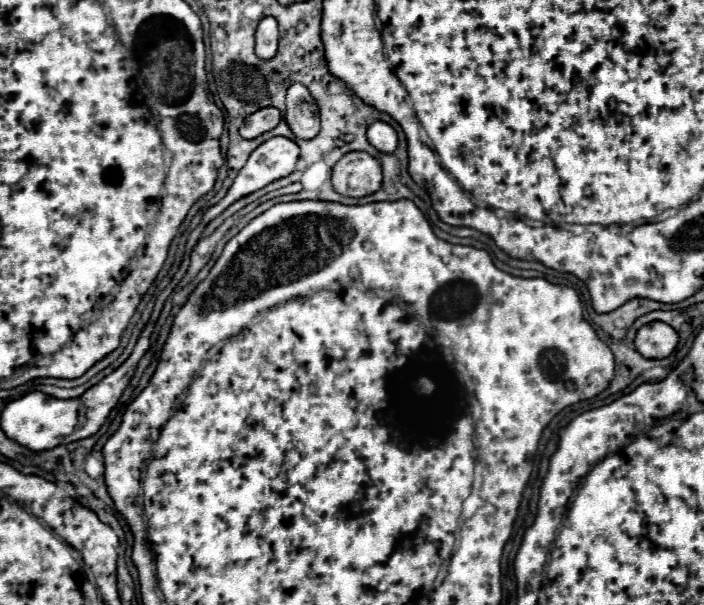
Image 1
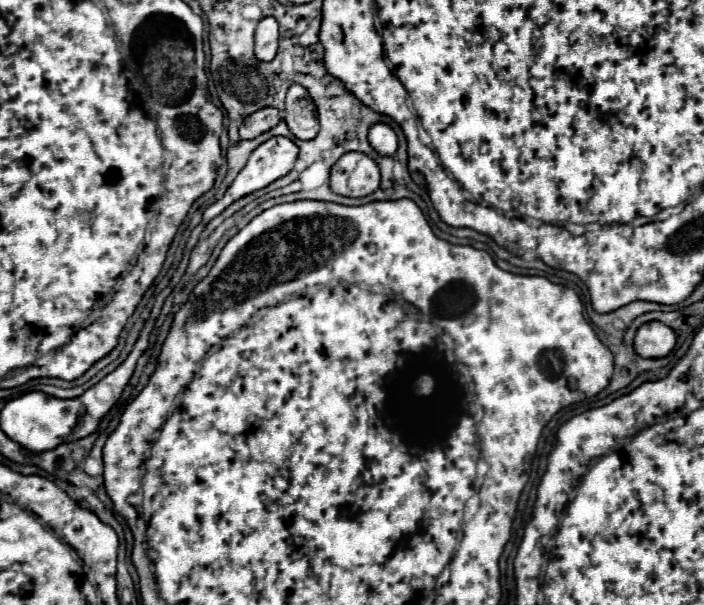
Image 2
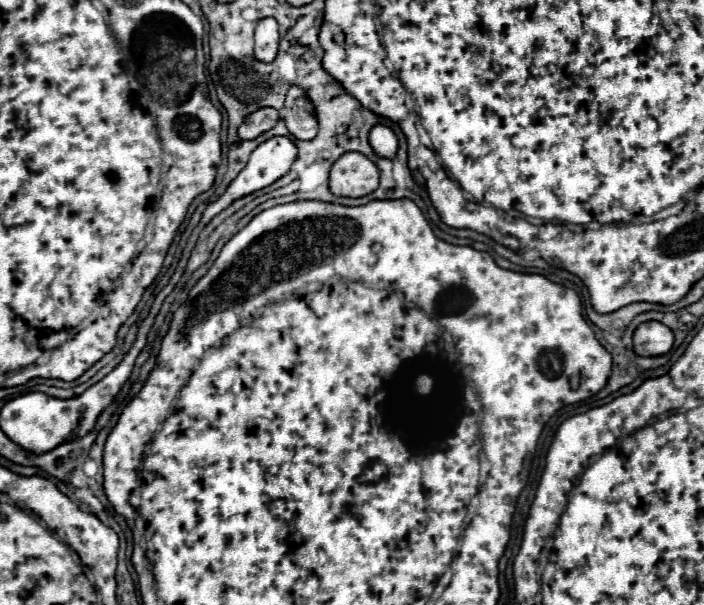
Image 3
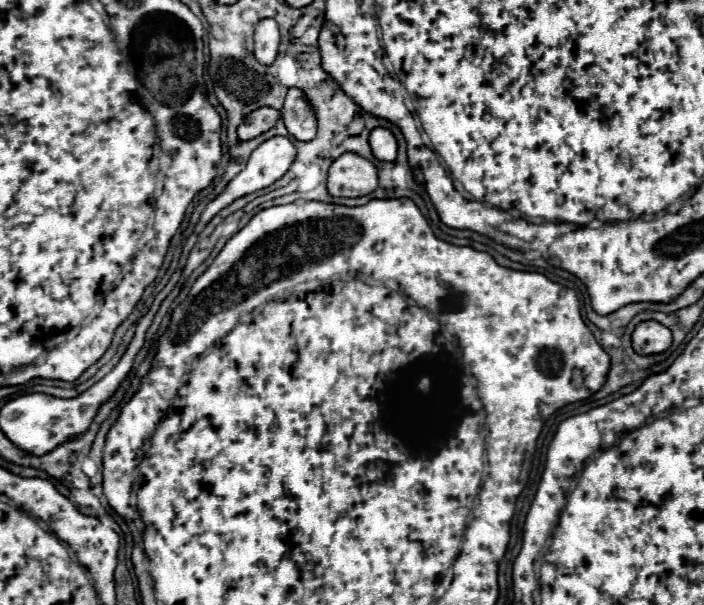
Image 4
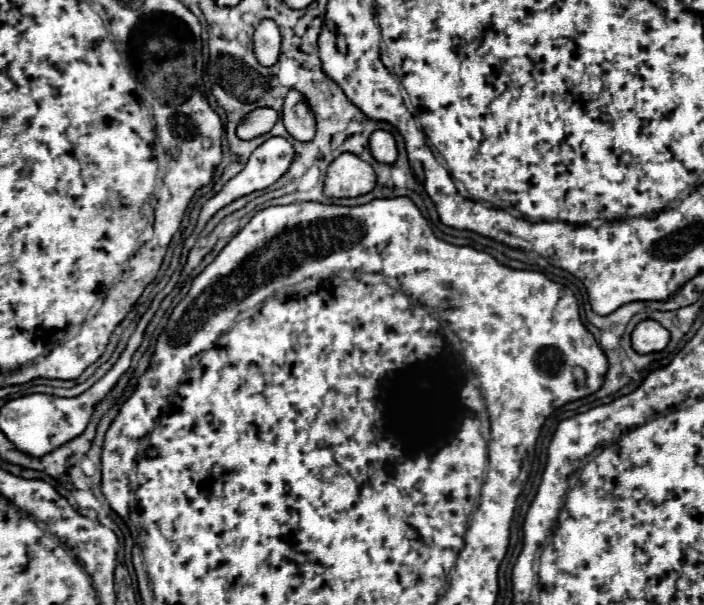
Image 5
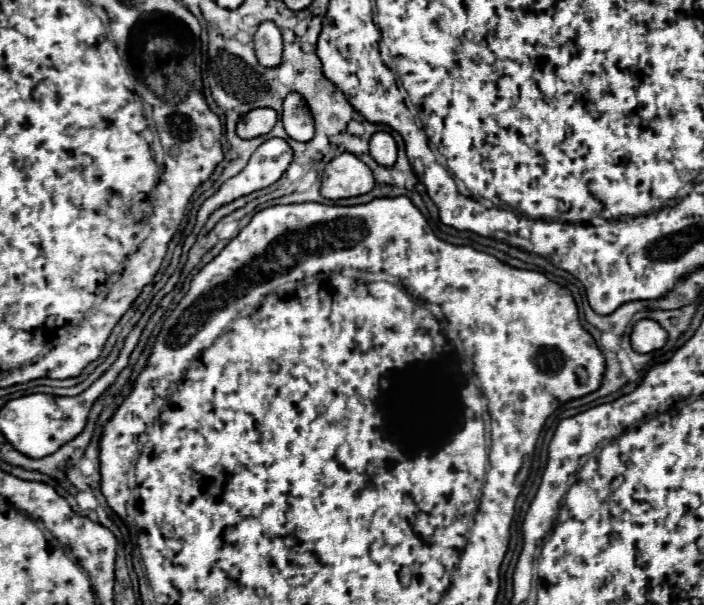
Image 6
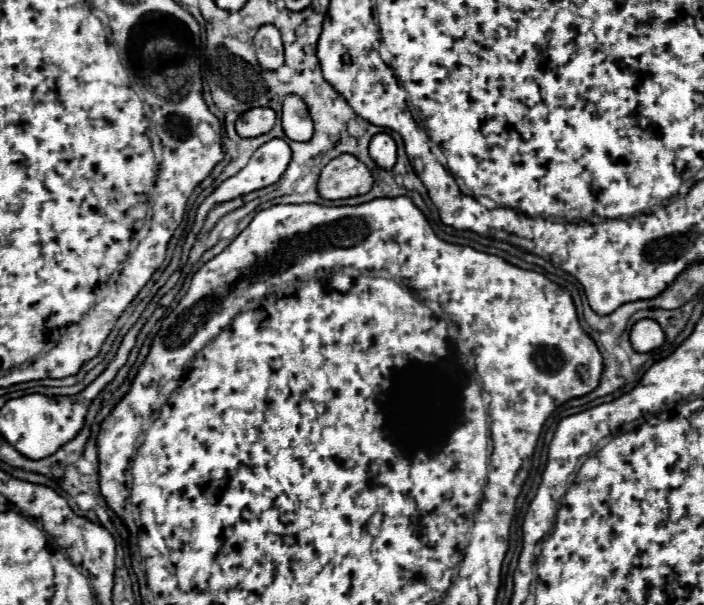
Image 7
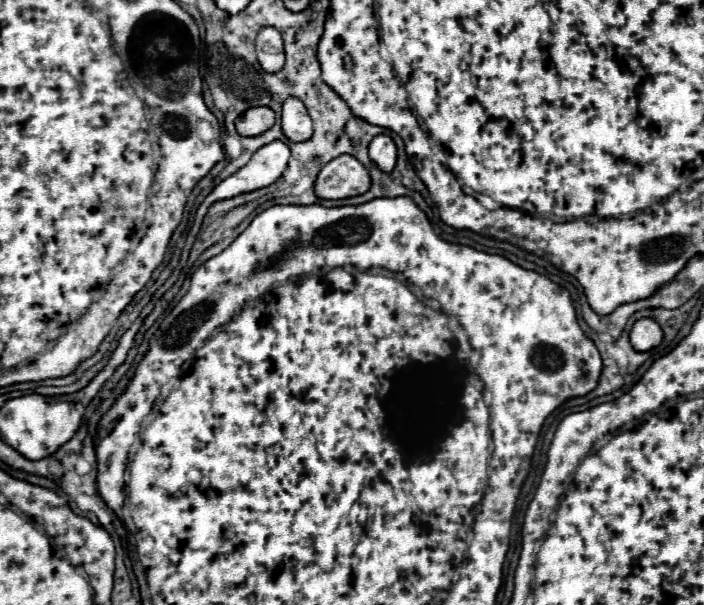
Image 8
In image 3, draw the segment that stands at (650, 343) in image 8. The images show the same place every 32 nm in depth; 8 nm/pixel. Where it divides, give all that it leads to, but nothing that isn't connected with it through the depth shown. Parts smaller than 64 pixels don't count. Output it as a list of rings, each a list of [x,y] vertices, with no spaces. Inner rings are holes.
[[[644,322],[634,332],[634,352],[638,356],[666,354],[674,344],[672,330],[660,322]]]

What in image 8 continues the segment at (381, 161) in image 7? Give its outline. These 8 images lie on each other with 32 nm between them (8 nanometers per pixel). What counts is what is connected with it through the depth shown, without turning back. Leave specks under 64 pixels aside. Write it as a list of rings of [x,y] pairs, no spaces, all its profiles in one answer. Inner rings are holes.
[[[380,134],[370,142],[370,160],[382,170],[392,172],[396,166],[396,144],[390,136]]]

